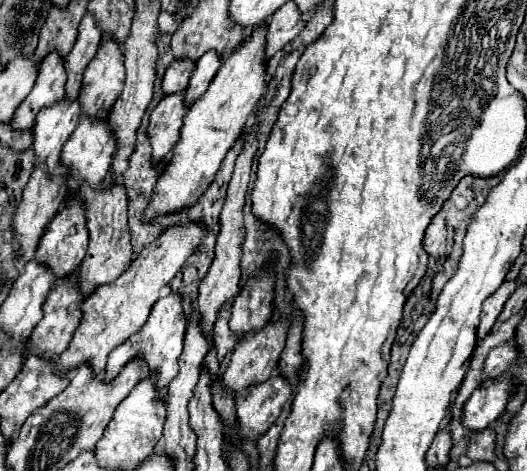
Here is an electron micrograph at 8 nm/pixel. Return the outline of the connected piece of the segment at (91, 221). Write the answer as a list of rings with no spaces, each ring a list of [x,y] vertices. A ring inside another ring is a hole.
[[[122,184],[108,186],[106,190],[92,190],[88,186],[80,188],[84,194],[84,216],[86,228],[90,234],[86,256],[78,268],[76,282],[82,296],[90,296],[98,286],[112,284],[130,264],[132,246],[130,246],[130,230],[128,230],[128,198],[126,188]]]

